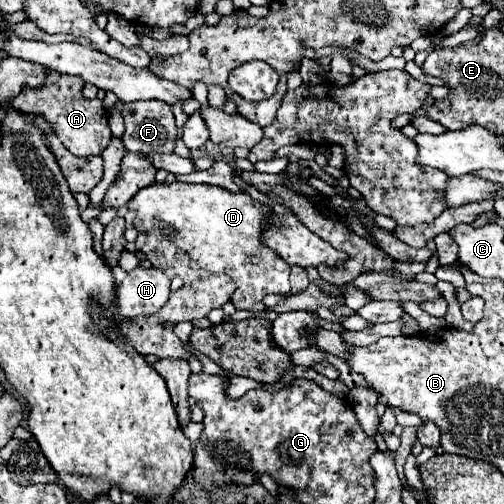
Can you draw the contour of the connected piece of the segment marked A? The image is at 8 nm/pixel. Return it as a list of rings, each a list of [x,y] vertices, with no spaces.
[[[48,71],[46,81],[40,87],[24,87],[22,93],[12,101],[16,109],[22,109],[22,113],[44,117],[44,121],[50,123],[52,131],[58,135],[62,145],[80,159],[90,155],[102,155],[112,137],[108,127],[110,119],[108,111],[104,109],[100,99],[90,99],[90,101],[84,99],[82,87],[84,87],[82,77]]]

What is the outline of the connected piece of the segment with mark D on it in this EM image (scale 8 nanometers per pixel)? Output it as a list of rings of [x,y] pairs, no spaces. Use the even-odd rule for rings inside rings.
[[[174,181],[170,185],[152,183],[140,189],[140,193],[136,193],[132,201],[128,201],[128,209],[136,211],[134,227],[138,231],[136,237],[138,249],[152,261],[156,269],[162,269],[170,279],[182,277],[184,283],[188,283],[196,281],[198,277],[206,277],[208,273],[228,273],[238,285],[236,293],[230,299],[236,309],[250,309],[270,293],[280,293],[280,295],[290,293],[290,281],[288,281],[290,267],[282,267],[282,259],[276,257],[276,253],[260,241],[266,219],[270,217],[268,205],[262,205],[242,193],[234,195],[222,187]]]

